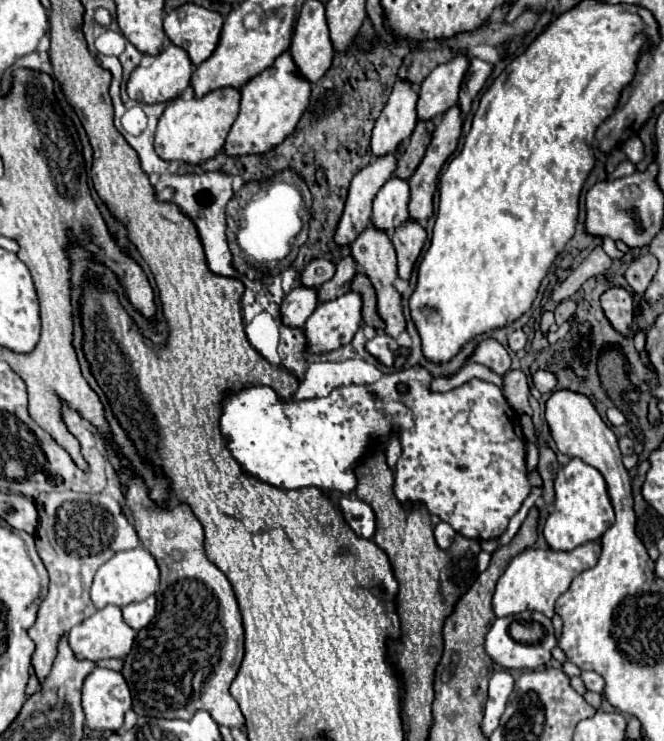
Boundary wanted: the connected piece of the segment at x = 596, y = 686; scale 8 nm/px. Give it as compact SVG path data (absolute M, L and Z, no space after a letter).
M581 672L581 680L585 682L585 688L591 690L591 692L599 692L601 694L603 688L605 688L603 678L599 674L595 674L595 672Z

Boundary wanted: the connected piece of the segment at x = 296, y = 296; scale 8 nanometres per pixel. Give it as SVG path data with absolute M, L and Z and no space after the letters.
M295 284L281 304L281 316L287 326L303 326L319 304L317 288Z

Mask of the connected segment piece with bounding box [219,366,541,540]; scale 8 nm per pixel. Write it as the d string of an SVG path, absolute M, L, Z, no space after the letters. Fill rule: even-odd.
M415 366L385 374L371 386L339 386L329 396L311 400L283 400L267 386L247 386L239 392L229 390L223 396L219 428L229 452L247 476L285 490L315 486L325 492L337 490L341 494L351 494L355 490L355 466L369 452L371 442L385 442L389 432L399 428L403 454L397 462L395 476L397 498L423 502L431 514L437 514L465 538L499 538L531 488L541 488L539 472L527 470L525 436L521 432L519 414L509 406L501 388L495 384L473 378L459 388L439 394L431 392L429 384L429 372ZM397 384L409 384L409 392L399 394Z

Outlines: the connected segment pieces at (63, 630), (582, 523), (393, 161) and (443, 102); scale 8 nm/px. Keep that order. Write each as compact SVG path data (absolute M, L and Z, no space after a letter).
M73 490L47 492L39 494L35 504L41 518L41 528L35 534L35 546L49 572L51 582L47 596L39 604L37 620L27 632L29 638L35 642L33 668L39 680L43 680L49 674L53 660L57 656L59 638L63 634L69 634L69 630L75 624L93 616L97 610L89 598L91 580L97 568L103 562L107 562L115 552L135 548L139 544L139 538L131 520L123 514L121 504L107 492L101 494L79 494Z
M573 458L567 466L557 472L555 478L555 510L549 514L543 528L549 548L569 552L585 542L599 540L613 522L615 514L601 472L585 464L583 460Z
M397 150L377 156L351 180L345 210L335 234L337 244L351 244L371 222L371 204L379 188L397 170Z
M457 54L451 62L439 64L423 80L417 102L417 116L431 120L437 114L443 114L447 108L457 104L457 94L461 82L469 70L469 56Z

